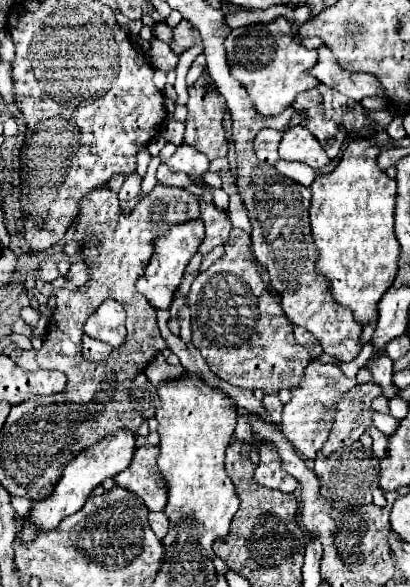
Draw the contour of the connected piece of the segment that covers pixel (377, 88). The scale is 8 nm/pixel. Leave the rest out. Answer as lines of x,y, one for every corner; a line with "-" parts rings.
328,47
318,49
318,63
310,69
310,73
324,85
344,93
354,101
362,101
364,97
384,97
382,85
374,75
342,69

